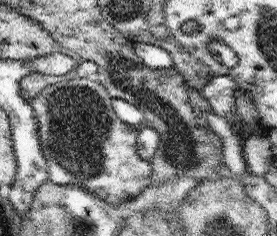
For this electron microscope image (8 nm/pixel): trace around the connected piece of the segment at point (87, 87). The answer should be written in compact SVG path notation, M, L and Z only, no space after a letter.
M78 76L73 77L68 82L57 82L57 84L51 84L44 88L39 95L31 102L35 117L38 121L38 131L40 134L40 146L45 161L47 161L48 180L58 185L77 185L78 187L87 190L88 192L97 195L101 200L109 203L110 205L117 206L124 202L129 202L136 196L139 196L144 189L152 184L152 165L149 161L143 160L139 154L137 154L137 137L138 130L133 125L127 125L117 117L117 114L113 111L111 106L111 98L108 96L108 92L103 88L95 78L80 78Z

